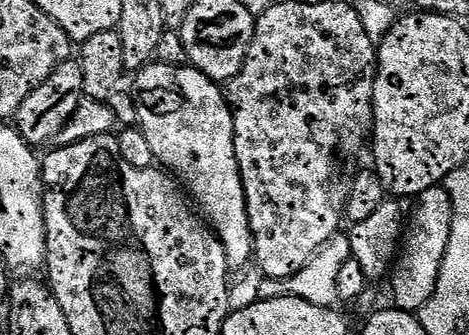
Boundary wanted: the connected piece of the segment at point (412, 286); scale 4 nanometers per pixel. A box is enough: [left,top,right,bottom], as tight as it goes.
[391,185,453,312]

